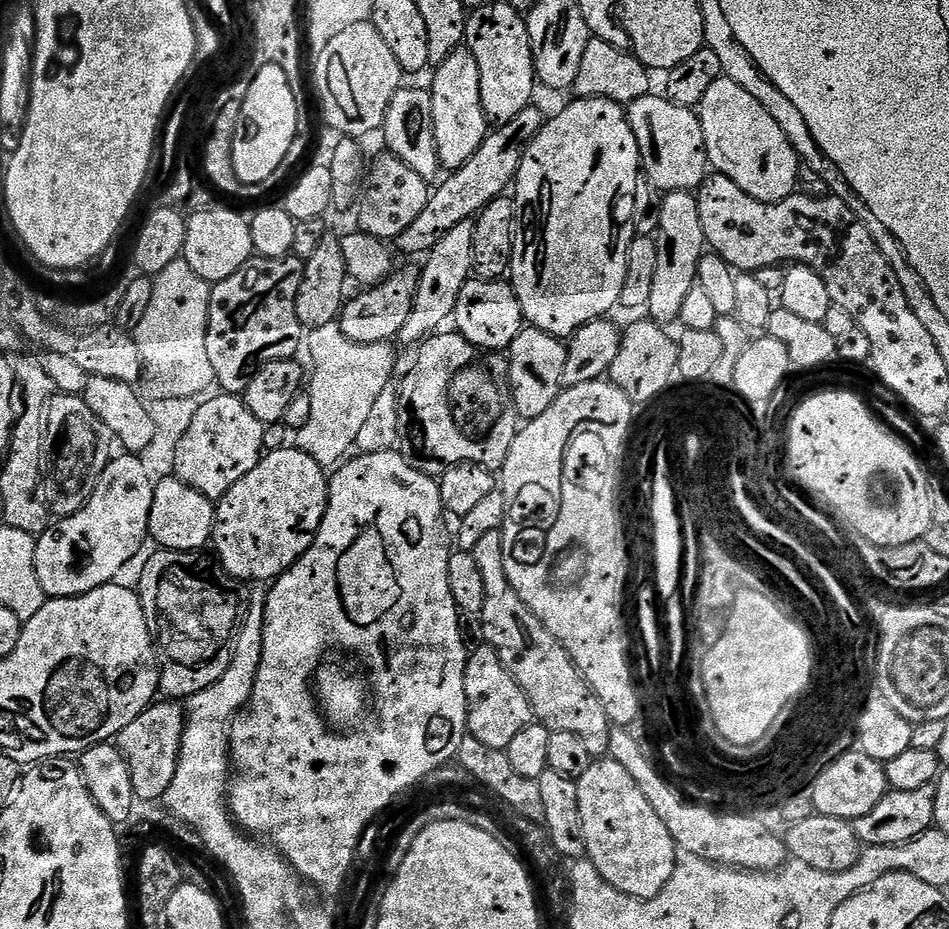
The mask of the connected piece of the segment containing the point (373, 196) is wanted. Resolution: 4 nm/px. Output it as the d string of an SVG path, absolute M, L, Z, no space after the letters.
M383 154L376 160L376 169L370 172L370 179L363 189L358 200L358 211L360 210L359 231L370 234L374 238L385 242L395 241L410 226L414 226L414 220L422 210L426 210L426 202L430 195L430 185L410 166L403 164L400 159L391 154Z

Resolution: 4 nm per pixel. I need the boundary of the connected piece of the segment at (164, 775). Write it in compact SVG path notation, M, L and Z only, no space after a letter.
M153 703L151 708L138 714L138 718L134 718L134 722L130 722L130 726L126 726L126 730L122 730L118 737L119 750L130 766L130 780L134 782L134 794L140 802L163 801L178 770L186 712L179 703L160 703Z

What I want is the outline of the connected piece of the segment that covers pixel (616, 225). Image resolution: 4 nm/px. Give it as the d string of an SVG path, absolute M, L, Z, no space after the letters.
M579 98L573 99L573 104L568 104L564 109L561 110L560 113L557 114L556 117L549 119L547 123L545 123L543 130L536 135L536 137L530 142L530 146L526 150L526 154L522 158L522 162L520 163L520 169L518 170L518 174L516 175L514 181L514 199L516 202L517 209L522 213L518 220L518 228L522 233L522 243L519 245L519 248L516 253L512 256L512 266L510 269L510 283L512 285L512 289L516 292L516 297L518 298L518 302L522 306L522 314L524 315L525 321L531 327L537 328L538 330L542 330L546 334L550 334L551 336L558 336L561 338L571 338L573 334L576 333L582 326L586 326L592 320L599 320L601 318L607 317L609 315L608 311L613 307L614 309L619 305L620 295L622 294L622 286L626 282L626 266L628 265L628 255L630 254L630 246L632 245L632 241L636 239L638 233L636 231L636 191L638 190L638 186L642 183L642 161L640 158L640 147L638 146L638 142L634 138L634 130L630 126L630 122L628 121L628 114L625 108L625 105L615 104L613 100L607 100L606 98L590 98L589 100L582 100Z

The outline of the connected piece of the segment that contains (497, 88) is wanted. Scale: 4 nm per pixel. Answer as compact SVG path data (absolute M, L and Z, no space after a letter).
M490 2L485 8L475 9L468 17L466 34L464 35L468 51L474 54L480 71L480 85L482 86L482 106L489 121L497 125L509 124L522 110L526 110L533 103L532 95L538 89L536 78L536 59L532 53L532 43L528 33L528 21L522 15L521 9L512 7L511 3L496 4Z

